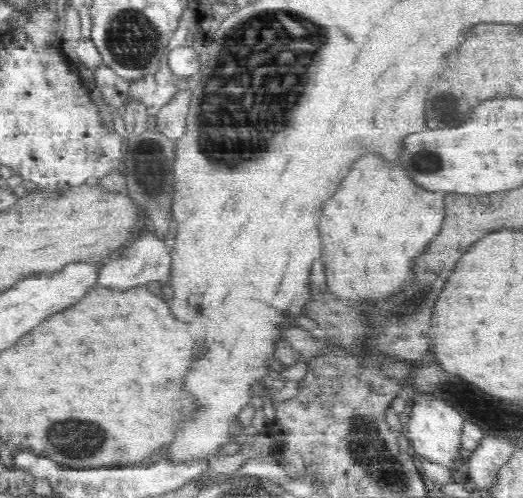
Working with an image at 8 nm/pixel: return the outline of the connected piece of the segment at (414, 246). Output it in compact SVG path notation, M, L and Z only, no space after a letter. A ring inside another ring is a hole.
M368 152L360 156L352 170L342 180L336 194L326 202L320 218L320 238L322 240L322 258L326 264L328 286L336 296L350 298L358 302L358 298L382 296L390 294L390 290L398 290L398 286L410 282L410 258L424 250L426 242L438 234L444 218L444 194L430 188L418 186L404 164L384 160L378 152Z

